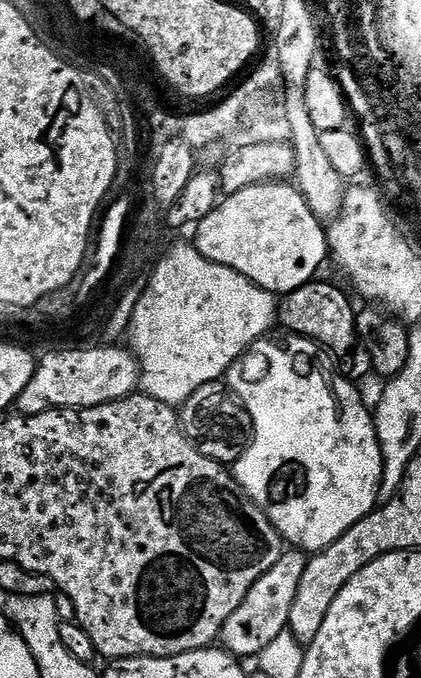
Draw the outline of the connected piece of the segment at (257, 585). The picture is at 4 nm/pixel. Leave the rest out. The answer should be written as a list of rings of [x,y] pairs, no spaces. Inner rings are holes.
[[[299,550],[285,551],[275,566],[269,572],[264,572],[258,582],[254,582],[238,610],[230,614],[222,629],[222,644],[227,651],[237,658],[259,657],[264,649],[285,635],[289,627],[290,610],[294,606],[294,598],[308,561],[309,557]]]

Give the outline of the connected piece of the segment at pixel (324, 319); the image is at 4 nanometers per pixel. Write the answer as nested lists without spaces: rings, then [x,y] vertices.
[[[313,282],[303,284],[298,290],[287,293],[278,304],[278,320],[288,327],[289,333],[313,340],[333,357],[344,356],[352,347],[357,347],[356,313],[347,296],[332,284]]]

